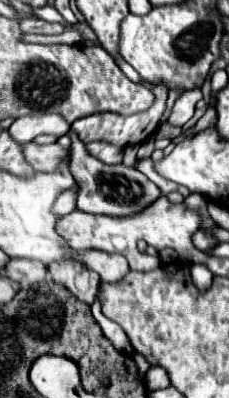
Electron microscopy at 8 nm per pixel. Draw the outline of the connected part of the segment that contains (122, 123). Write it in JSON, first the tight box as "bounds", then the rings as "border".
{"bounds":[71,85,167,147],"border":[[[155,85],[155,87],[157,87],[155,89],[157,99],[147,111],[141,111],[129,117],[119,113],[95,113],[95,115],[73,121],[71,129],[77,133],[77,137],[83,143],[91,143],[99,139],[109,141],[117,147],[141,143],[157,129],[157,121],[165,111],[167,87],[163,85]]]}

